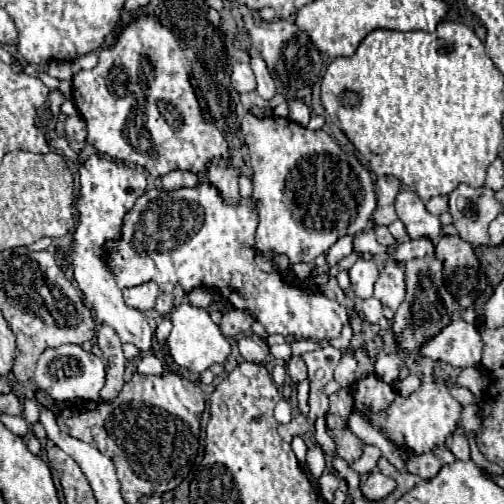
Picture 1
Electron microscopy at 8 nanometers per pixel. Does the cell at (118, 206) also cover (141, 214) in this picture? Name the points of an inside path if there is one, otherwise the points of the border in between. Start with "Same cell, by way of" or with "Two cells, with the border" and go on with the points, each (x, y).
Two cells, with the border (109, 261), (106, 255), (106, 243), (121, 239), (124, 217), (132, 210), (138, 197), (143, 195), (149, 187)

